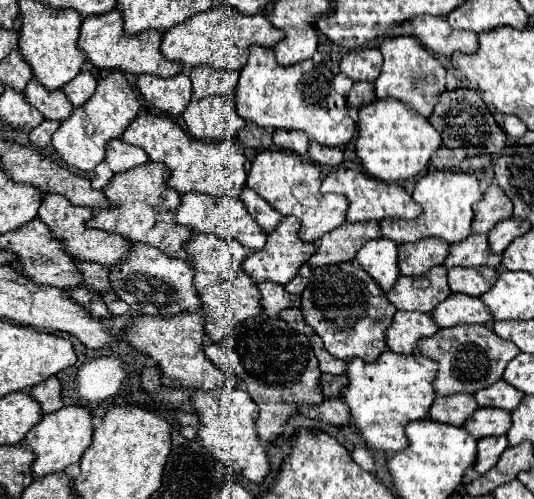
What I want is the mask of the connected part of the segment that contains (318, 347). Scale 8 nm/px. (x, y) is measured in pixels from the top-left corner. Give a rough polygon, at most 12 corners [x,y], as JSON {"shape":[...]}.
{"shape":[[312,336],[312,348],[326,374],[346,374],[346,360],[324,350],[322,338]]}

